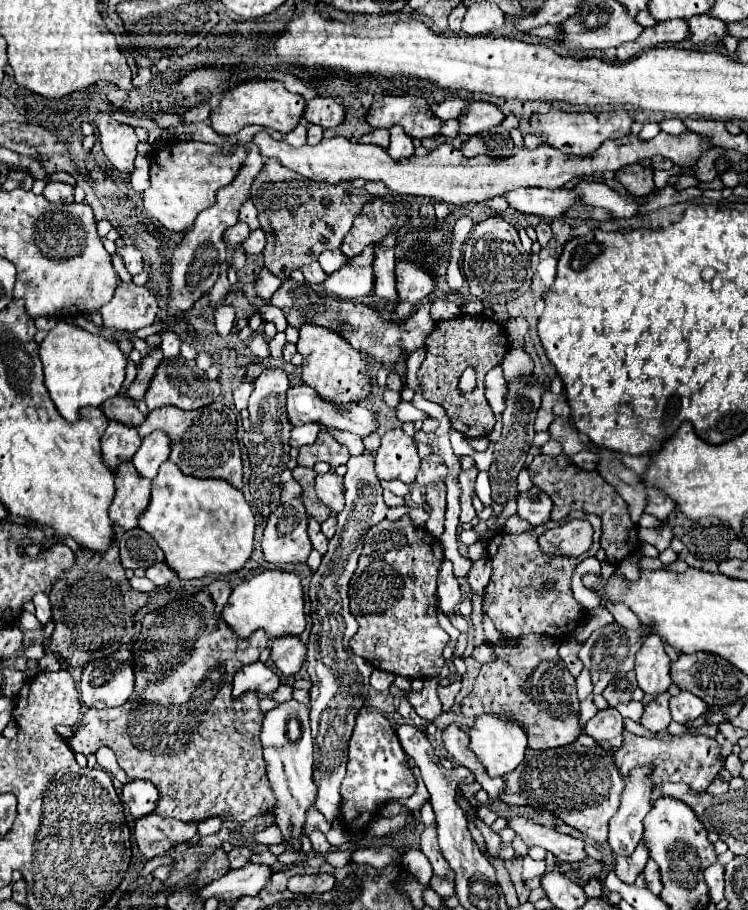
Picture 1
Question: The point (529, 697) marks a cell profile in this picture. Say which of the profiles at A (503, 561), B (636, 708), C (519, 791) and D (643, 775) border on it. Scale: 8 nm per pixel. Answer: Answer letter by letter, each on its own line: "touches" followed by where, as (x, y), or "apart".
A: touches (529, 634)
B: apart
C: touches (555, 747)
D: apart

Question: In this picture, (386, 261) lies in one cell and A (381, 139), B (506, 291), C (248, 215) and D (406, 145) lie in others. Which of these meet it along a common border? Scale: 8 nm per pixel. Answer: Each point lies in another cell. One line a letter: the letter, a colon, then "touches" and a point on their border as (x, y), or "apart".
A: apart
B: apart
C: apart
D: apart

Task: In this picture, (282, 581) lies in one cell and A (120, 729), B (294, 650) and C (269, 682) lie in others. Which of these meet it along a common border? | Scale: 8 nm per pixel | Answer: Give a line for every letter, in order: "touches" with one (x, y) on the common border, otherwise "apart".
A: touches (241, 638)
B: touches (284, 635)
C: apart

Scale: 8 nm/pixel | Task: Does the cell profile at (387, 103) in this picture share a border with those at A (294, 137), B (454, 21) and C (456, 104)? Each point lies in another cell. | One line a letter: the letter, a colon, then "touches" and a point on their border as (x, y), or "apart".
A: apart
B: apart
C: touches (438, 117)

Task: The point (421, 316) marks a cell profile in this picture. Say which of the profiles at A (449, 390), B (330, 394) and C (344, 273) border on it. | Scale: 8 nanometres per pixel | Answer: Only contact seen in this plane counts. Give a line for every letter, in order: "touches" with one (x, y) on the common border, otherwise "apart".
A: touches (428, 335)
B: touches (341, 337)
C: touches (336, 297)

